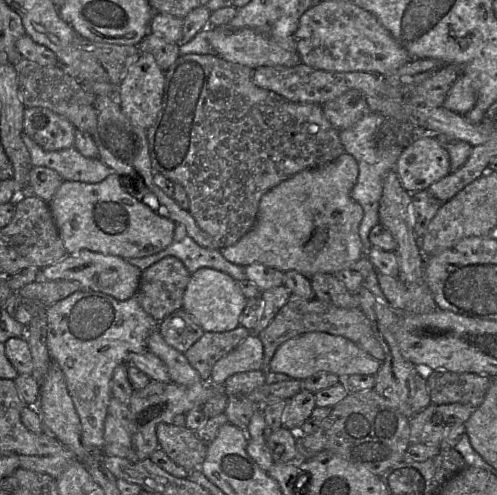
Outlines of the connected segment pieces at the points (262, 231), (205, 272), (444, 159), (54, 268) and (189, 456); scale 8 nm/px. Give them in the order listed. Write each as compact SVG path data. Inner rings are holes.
M347 153L317 168L306 169L282 181L260 199L256 222L235 244L221 251L225 260L241 267L260 263L280 272L294 270L308 279L317 273L334 274L350 267L363 257L359 225L362 207L352 199L351 192L359 174L357 161Z
M200 268L191 274L183 295L182 310L189 313L205 332L226 332L240 326L239 319L246 302L238 282L228 274L212 268Z
M436 137L415 140L404 148L394 171L402 187L410 194L427 190L450 172L450 156Z
M81 250L75 254L67 254L59 262L41 269L38 280L76 281L84 290L102 292L117 300L124 301L137 295L141 273L139 268L129 264L121 257Z
M159 424L156 429L159 449L168 455L188 473L201 471L207 454L207 445L186 426L174 424Z

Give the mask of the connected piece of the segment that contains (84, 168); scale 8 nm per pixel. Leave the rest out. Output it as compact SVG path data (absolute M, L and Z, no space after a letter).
M22 133L33 167L55 170L63 181L98 183L115 173L98 158L83 156L74 146L58 151L45 151L27 134Z

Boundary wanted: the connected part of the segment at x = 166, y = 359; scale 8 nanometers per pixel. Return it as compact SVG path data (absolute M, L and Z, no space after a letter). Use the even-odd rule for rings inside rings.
M158 329L148 337L147 350L165 363L171 382L191 386L202 381L199 373L190 365L185 355L169 346Z

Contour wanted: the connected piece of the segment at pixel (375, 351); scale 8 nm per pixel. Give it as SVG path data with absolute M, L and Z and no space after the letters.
M290 294L288 301L278 311L270 324L257 335L264 349L261 371L264 374L270 372L270 361L279 346L290 339L311 332L342 336L355 343L377 361L382 362L384 359L383 349L373 332L371 322L360 308L339 308L317 298L308 300Z

